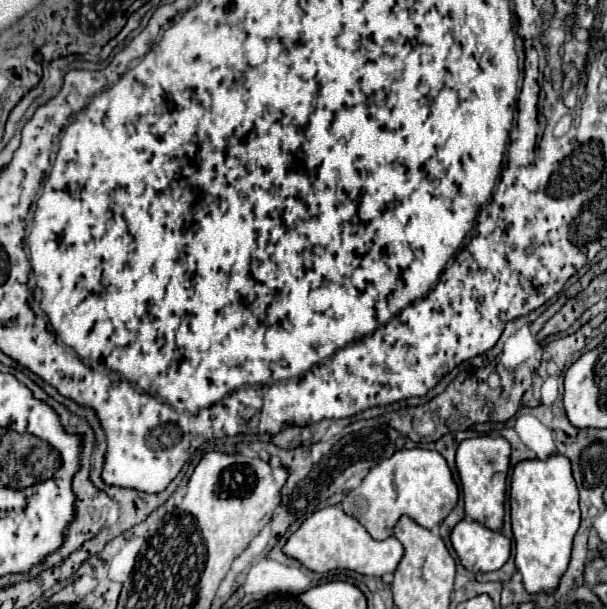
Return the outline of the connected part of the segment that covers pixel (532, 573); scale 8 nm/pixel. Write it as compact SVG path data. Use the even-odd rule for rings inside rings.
M555 452L543 460L521 460L511 476L511 526L515 538L515 566L523 576L525 590L553 592L561 574L567 570L573 536L579 528L579 492L571 476L567 456Z

